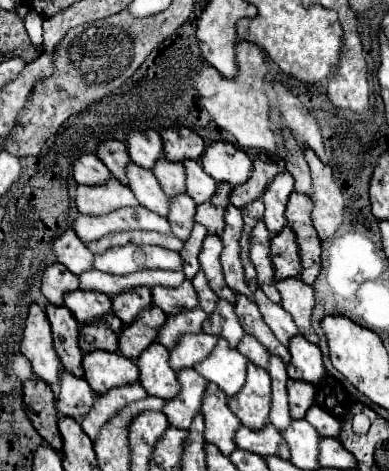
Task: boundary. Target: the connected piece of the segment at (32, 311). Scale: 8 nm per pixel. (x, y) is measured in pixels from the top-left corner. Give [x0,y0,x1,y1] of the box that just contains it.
[21,304,63,388]

